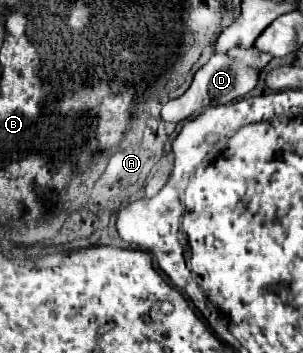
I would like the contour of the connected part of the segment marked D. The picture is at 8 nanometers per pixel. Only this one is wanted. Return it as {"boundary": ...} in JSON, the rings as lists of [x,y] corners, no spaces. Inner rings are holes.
{"boundary":[[[214,54],[208,64],[204,64],[196,74],[194,80],[190,84],[190,88],[180,96],[170,100],[164,108],[162,108],[162,118],[166,122],[182,122],[190,116],[194,116],[196,112],[202,110],[202,106],[212,106],[212,104],[228,104],[234,102],[238,98],[244,98],[250,90],[254,90],[258,82],[258,70],[240,62],[240,60],[232,60],[228,54]]]}

